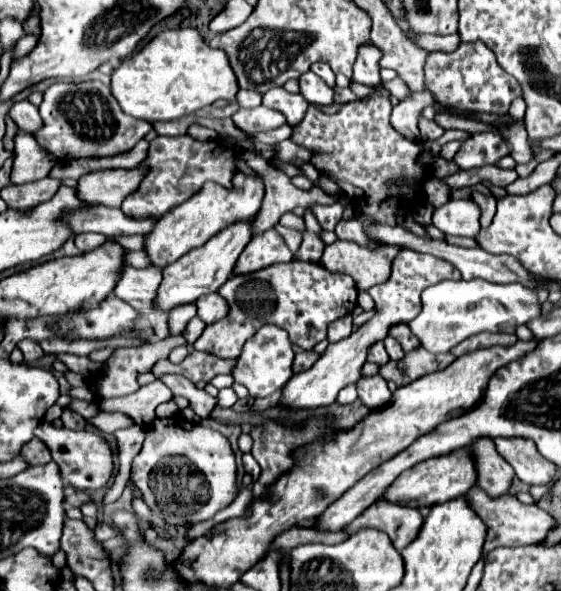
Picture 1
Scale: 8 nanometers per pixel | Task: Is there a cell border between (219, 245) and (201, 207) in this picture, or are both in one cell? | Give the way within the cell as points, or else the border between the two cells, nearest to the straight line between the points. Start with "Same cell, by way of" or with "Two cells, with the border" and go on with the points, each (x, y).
Two cells, with the border (191, 250), (200, 248), (200, 246), (209, 242), (210, 238), (213, 238), (216, 234), (221, 233), (222, 230), (238, 221)

